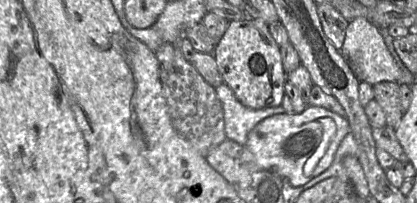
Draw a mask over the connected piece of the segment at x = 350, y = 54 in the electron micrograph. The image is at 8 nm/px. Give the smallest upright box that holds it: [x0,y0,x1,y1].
[340,18,401,85]

